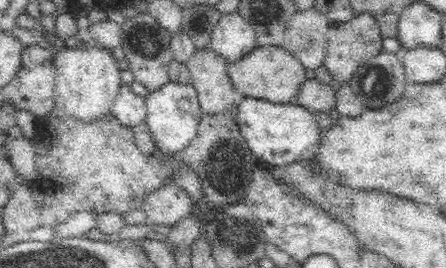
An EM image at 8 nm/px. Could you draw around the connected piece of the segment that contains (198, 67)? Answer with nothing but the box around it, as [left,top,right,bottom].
[185,46,239,113]

